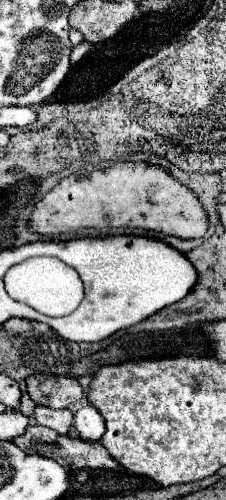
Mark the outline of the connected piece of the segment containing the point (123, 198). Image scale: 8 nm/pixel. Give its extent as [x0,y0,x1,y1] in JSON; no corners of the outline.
[31,160,209,238]

